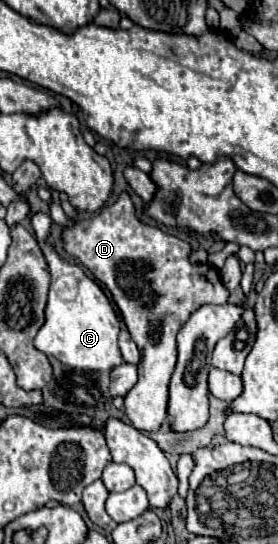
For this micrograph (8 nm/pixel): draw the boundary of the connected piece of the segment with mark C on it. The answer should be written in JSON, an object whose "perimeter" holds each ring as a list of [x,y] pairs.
{"perimeter":[[[44,245],[42,251],[52,273],[52,283],[44,311],[46,319],[34,337],[34,347],[74,369],[110,371],[118,367],[122,363],[122,355],[118,353],[120,321],[108,297],[104,295],[100,285],[82,271],[82,267],[62,261],[50,245]]]}

